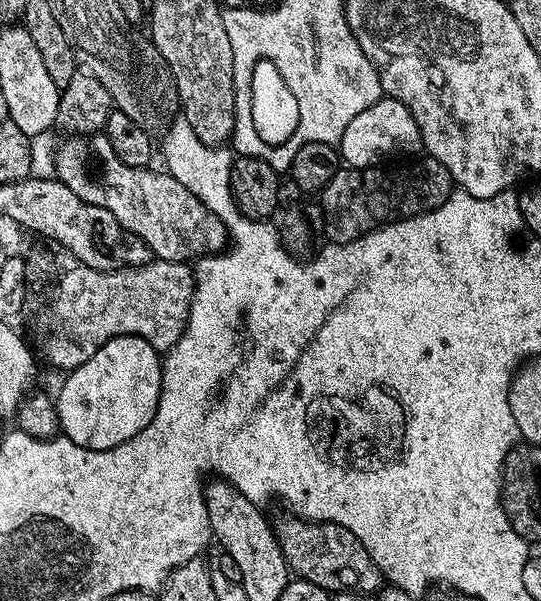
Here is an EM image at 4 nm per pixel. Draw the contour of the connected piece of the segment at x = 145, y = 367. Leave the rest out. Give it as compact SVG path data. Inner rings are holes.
M125 334L108 340L108 344L101 346L96 356L92 356L92 360L84 360L84 364L69 371L63 378L66 379L56 393L61 433L89 450L111 450L148 428L152 416L156 416L162 391L162 358L159 350L152 348L148 340Z

